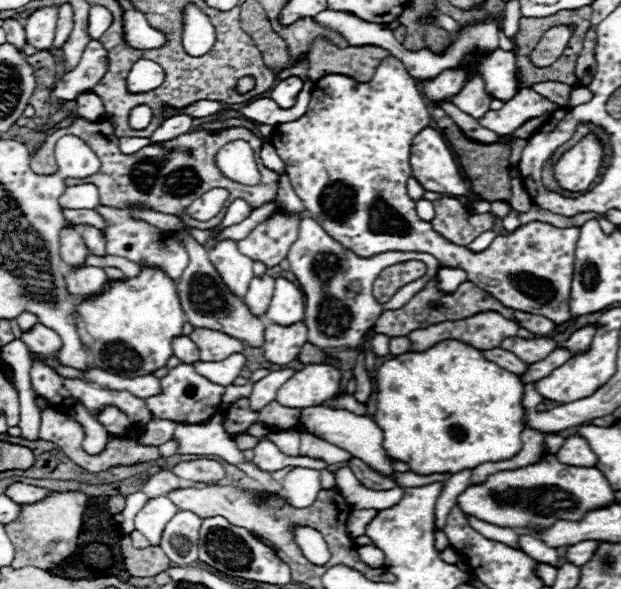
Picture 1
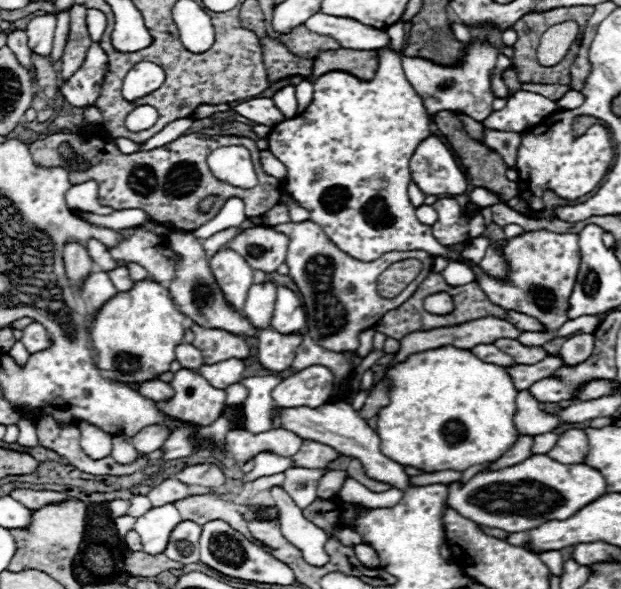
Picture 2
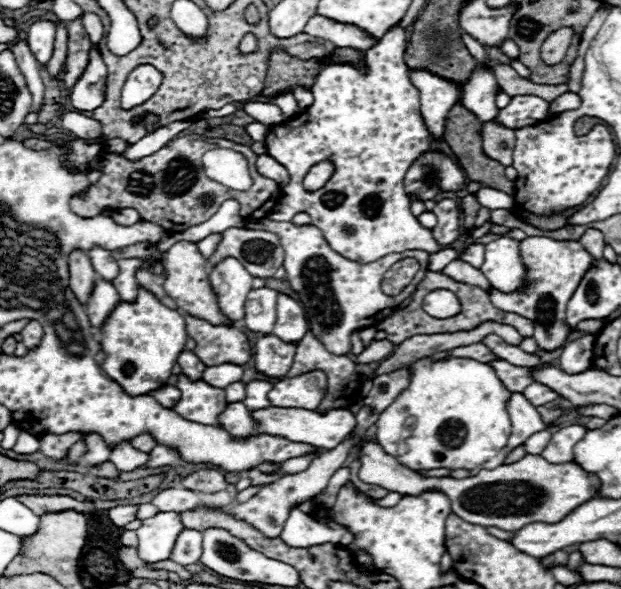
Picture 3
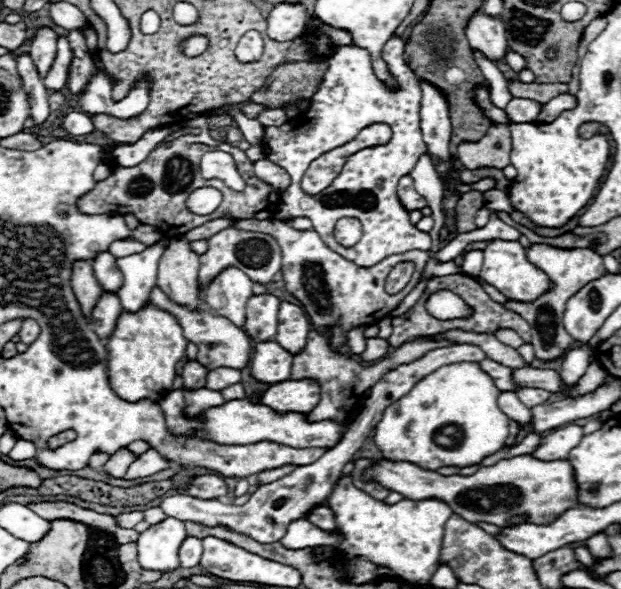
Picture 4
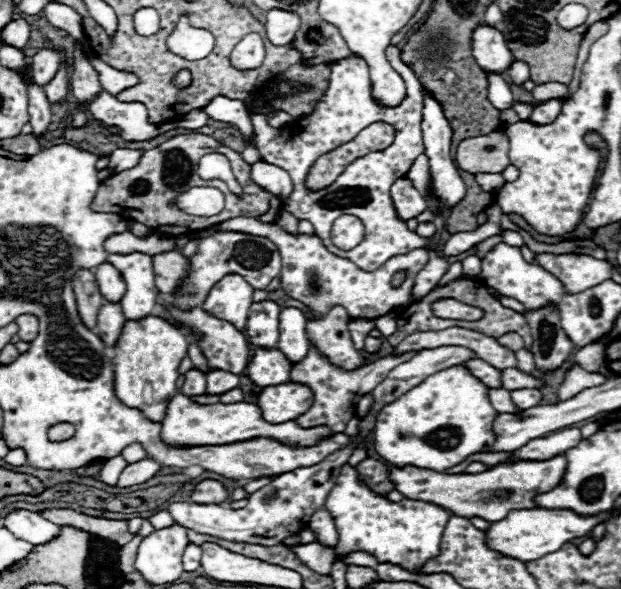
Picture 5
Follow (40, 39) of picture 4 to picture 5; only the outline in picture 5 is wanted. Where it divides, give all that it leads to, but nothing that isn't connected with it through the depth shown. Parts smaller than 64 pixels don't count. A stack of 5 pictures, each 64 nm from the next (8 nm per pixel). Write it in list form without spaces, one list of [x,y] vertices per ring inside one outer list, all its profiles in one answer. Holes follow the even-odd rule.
[[[46,44],[30,60],[30,66],[32,66],[32,72],[34,72],[34,80],[40,86],[48,84],[52,80],[52,76],[56,74],[58,64],[60,64],[60,56],[58,56],[56,48],[52,44]]]

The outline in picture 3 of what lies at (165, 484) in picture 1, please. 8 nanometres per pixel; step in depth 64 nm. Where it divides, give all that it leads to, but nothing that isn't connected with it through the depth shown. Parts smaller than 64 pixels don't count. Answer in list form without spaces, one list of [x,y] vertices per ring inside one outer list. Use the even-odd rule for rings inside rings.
[[[166,488],[154,494],[152,504],[158,510],[174,510],[174,512],[182,512],[182,510],[190,510],[202,504],[200,500],[200,492],[192,492],[186,488]]]

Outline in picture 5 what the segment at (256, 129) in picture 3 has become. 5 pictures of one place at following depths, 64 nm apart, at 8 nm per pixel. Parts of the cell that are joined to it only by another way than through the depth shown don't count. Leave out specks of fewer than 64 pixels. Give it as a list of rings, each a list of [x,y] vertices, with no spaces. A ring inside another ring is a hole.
[[[218,96],[214,98],[206,108],[204,112],[212,118],[212,120],[220,120],[220,122],[230,122],[234,124],[242,136],[246,140],[250,140],[254,136],[254,128],[252,128],[252,120],[250,120],[250,114],[244,106],[244,102],[240,100],[230,100],[230,98],[224,98],[224,96]]]

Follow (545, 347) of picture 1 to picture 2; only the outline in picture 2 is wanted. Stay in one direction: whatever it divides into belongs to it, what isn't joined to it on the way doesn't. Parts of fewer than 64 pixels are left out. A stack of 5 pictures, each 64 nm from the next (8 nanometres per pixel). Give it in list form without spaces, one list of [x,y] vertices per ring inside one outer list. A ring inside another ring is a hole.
[[[502,338],[494,342],[502,352],[508,352],[516,364],[536,364],[540,360],[544,360],[544,356],[548,356],[548,352],[542,346],[524,346],[518,340],[512,338]]]

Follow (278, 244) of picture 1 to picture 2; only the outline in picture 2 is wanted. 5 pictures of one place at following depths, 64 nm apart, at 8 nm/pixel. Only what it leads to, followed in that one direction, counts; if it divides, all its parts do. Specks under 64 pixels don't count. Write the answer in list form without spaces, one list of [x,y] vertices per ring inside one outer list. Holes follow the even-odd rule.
[[[254,226],[228,242],[232,250],[246,258],[252,268],[274,272],[286,260],[290,238],[270,226]]]

